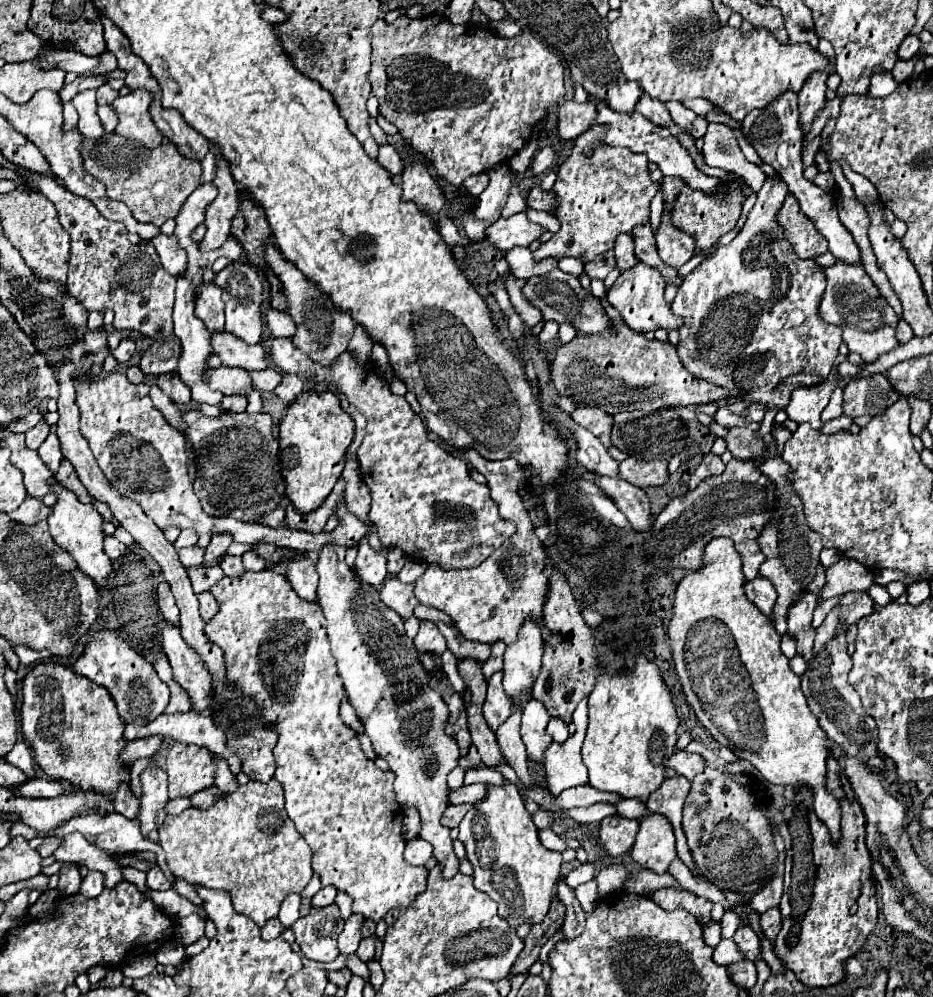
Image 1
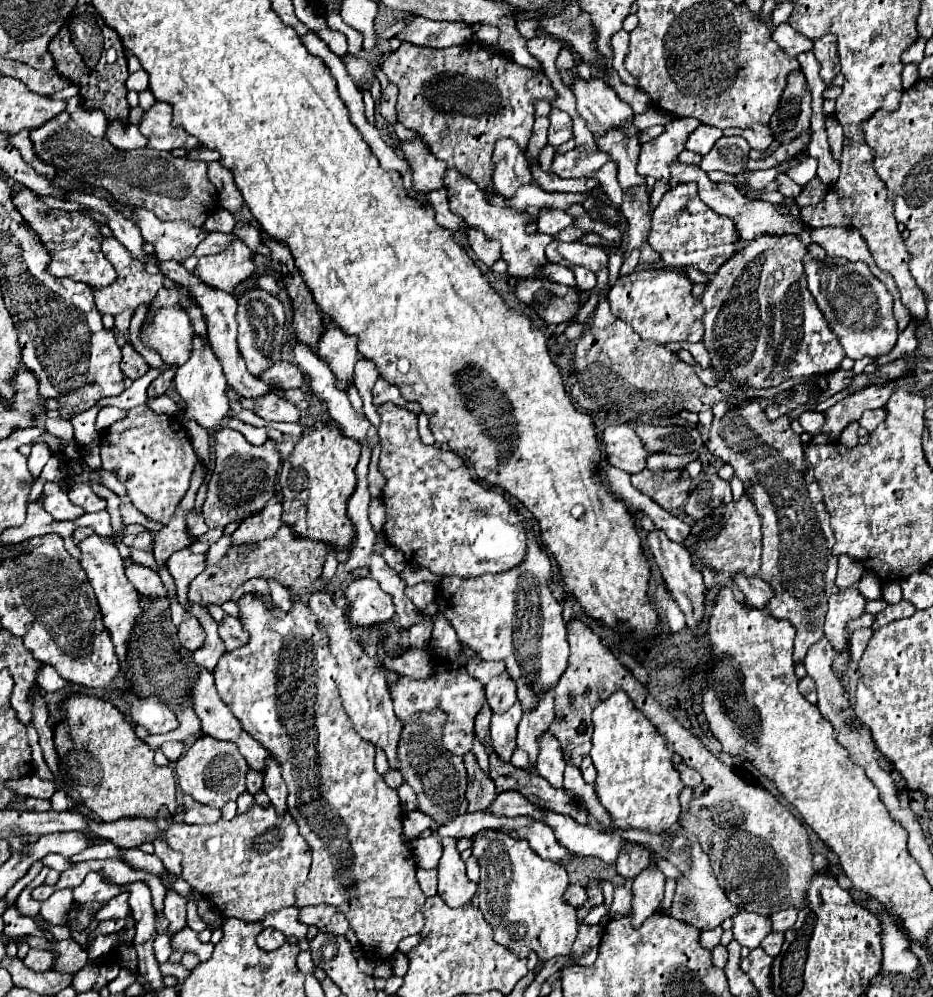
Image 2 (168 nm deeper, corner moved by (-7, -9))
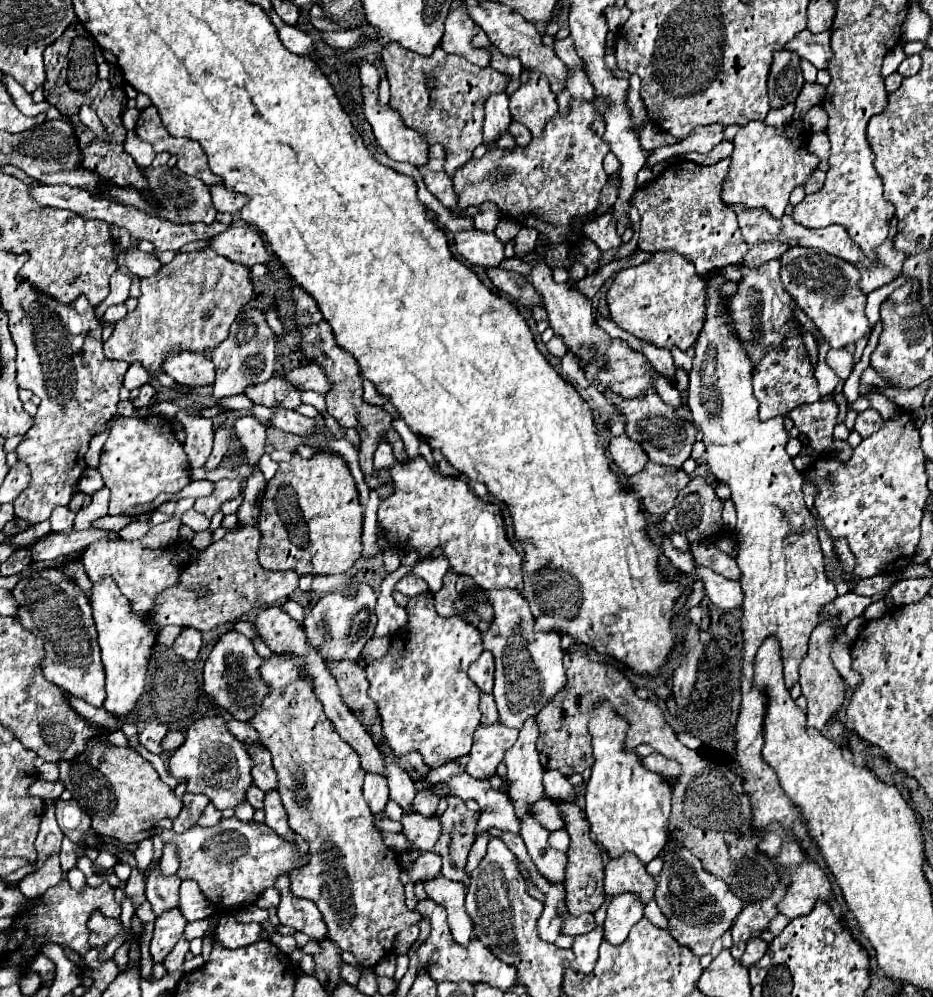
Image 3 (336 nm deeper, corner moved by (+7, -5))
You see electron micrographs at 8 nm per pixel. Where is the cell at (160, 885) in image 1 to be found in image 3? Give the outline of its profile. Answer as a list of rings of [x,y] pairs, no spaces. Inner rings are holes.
[[[172,909],[156,919],[156,929],[150,945],[150,953],[156,963],[164,963],[166,955],[174,949],[174,945],[182,937],[184,927],[186,927],[186,919],[182,917],[180,909]]]

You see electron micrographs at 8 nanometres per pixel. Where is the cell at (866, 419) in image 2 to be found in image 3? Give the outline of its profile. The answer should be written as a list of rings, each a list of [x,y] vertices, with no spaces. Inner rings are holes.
[[[868,409],[858,415],[854,431],[860,433],[860,437],[870,437],[872,433],[876,433],[882,427],[882,423],[884,423],[884,419],[880,417],[880,413],[876,409]]]

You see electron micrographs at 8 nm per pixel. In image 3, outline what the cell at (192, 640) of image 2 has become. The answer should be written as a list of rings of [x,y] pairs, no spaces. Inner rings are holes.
[[[182,629],[180,637],[174,641],[174,653],[186,661],[196,661],[202,649],[202,635],[196,629]]]

